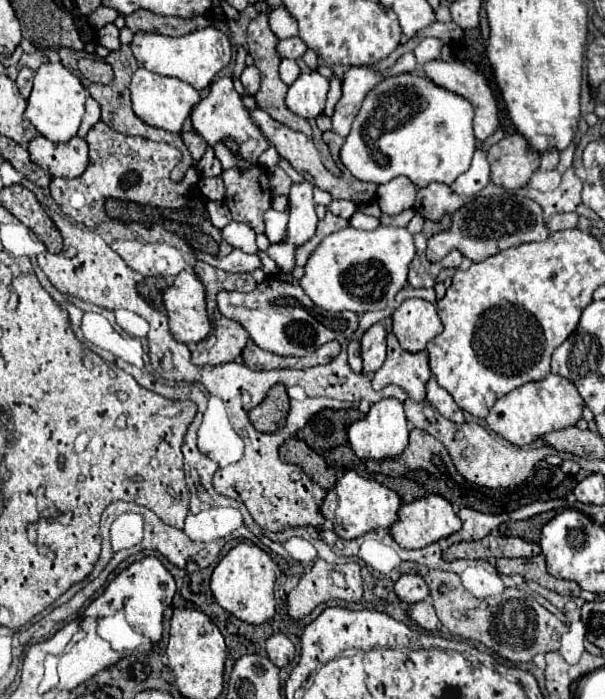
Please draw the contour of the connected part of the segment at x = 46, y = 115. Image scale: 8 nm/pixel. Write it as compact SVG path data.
M45 62L35 72L35 84L31 90L31 96L27 100L25 118L37 128L41 136L45 136L51 142L69 142L81 124L81 118L85 114L85 100L87 92L79 78L71 74L61 62Z

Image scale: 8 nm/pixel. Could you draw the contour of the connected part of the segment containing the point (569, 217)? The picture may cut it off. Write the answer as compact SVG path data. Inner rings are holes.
M555 214L547 222L547 228L549 228L549 232L559 232L559 230L575 228L577 226L577 218L579 218L577 214Z

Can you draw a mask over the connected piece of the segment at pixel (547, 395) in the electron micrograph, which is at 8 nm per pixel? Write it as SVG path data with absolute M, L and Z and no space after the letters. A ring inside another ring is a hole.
M549 374L539 382L523 384L521 388L515 388L513 392L499 398L485 420L487 426L507 442L515 446L527 446L551 430L563 430L577 424L577 420L583 416L583 408L585 402L575 390L575 384L563 376Z

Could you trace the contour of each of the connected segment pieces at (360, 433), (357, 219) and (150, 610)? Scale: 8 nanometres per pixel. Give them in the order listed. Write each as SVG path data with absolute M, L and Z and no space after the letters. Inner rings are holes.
M385 398L385 400L377 402L377 404L373 404L363 420L353 422L347 428L347 436L349 436L351 450L361 460L369 460L369 458L383 460L383 458L399 456L407 448L407 440L409 440L409 430L407 430L403 404L399 400L395 400L395 398Z
M359 210L353 214L353 218L351 218L349 222L351 222L351 226L355 226L355 228L361 228L361 230L375 230L375 228L381 224L377 218L373 218L373 216L367 216L367 214L359 212Z
M145 556L137 562L133 562L129 568L125 568L121 574L117 574L111 584L105 588L105 592L95 598L92 602L101 606L101 614L114 615L123 608L125 618L133 632L147 636L153 644L161 640L161 620L163 620L163 610L171 604L175 594L175 580L169 574L169 570L155 558L155 556Z

